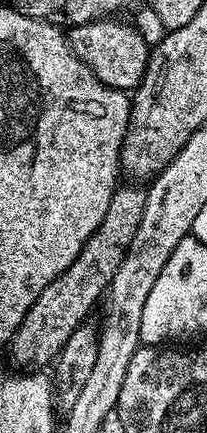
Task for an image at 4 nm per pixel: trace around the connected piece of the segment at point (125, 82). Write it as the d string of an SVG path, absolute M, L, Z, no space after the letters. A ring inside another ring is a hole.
M113 17L100 18L97 22L69 27L68 37L72 52L97 76L108 88L133 92L144 80L151 43L134 26L126 22L114 22Z

